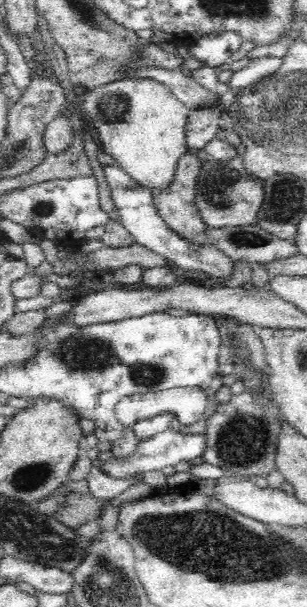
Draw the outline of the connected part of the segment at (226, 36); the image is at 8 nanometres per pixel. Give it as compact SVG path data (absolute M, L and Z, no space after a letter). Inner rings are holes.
M237 31L212 32L197 39L189 48L189 53L205 66L219 70L239 50L242 42L243 38Z

